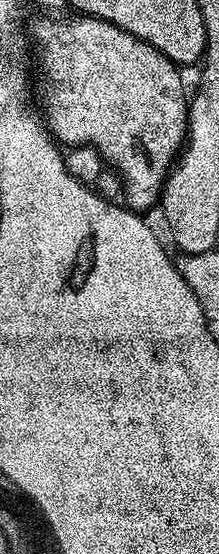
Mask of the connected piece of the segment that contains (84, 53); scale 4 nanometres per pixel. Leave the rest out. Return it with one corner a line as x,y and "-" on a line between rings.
40,16
38,18
37,22
32,26
30,38
35,49
36,46
40,49
40,78
44,81
44,110
42,106
42,117
48,129
51,130
52,137
56,139
57,143
68,148
73,146
93,146
100,153
105,163
119,175
122,183
123,201
131,209
137,212
145,212
144,210
150,209
151,206
155,207
159,203
160,191
164,189
164,180
168,176
168,171
172,169
172,164
176,161
188,133
188,104
190,98
187,93
184,95
184,82
180,79
181,71
176,63
171,62
162,52
158,52
158,48
146,44
138,36
118,28
112,22
87,16
57,18

